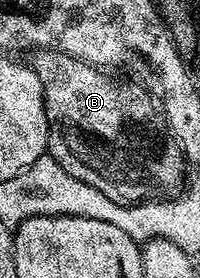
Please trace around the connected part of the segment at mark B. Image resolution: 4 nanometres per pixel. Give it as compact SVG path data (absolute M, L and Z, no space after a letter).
M39 50L34 56L33 67L37 78L41 78L51 127L47 152L62 168L69 170L73 178L89 182L93 190L101 190L105 198L113 198L118 204L145 204L149 200L171 198L182 189L179 187L183 184L183 151L169 138L157 115L156 101L144 89L143 93L135 84L118 84L107 77L110 75L106 71L64 52Z

